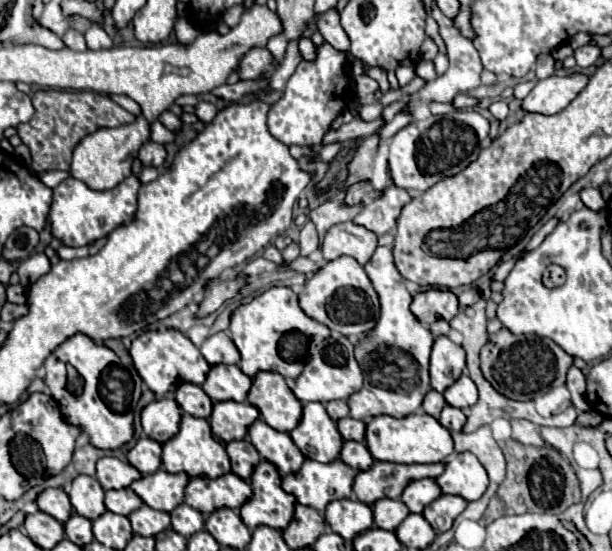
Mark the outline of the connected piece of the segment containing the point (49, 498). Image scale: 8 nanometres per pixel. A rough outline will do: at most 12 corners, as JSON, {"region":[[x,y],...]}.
{"region":[[46,488],[36,504],[42,512],[66,522],[72,504],[62,488]]}

